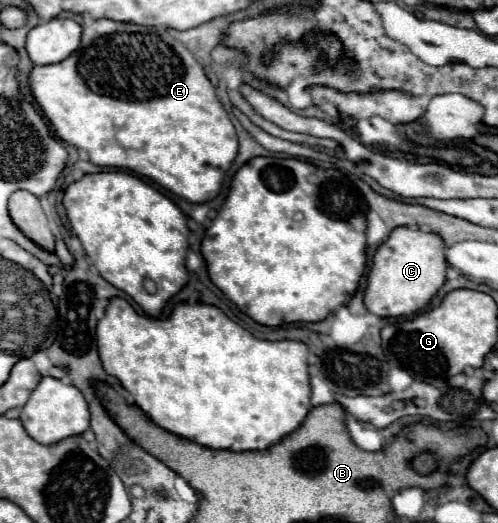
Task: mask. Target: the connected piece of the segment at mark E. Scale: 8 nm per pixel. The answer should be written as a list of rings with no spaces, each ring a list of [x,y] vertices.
[[[96,19],[94,23],[90,23],[84,29],[84,51],[78,49],[70,57],[66,57],[60,63],[54,63],[54,65],[34,67],[32,73],[30,73],[30,87],[32,87],[32,93],[34,93],[36,101],[38,101],[38,105],[44,111],[46,119],[56,129],[58,137],[62,141],[66,141],[66,143],[76,145],[78,149],[88,151],[92,163],[96,163],[100,167],[120,167],[120,169],[128,169],[128,171],[132,171],[136,175],[150,177],[160,187],[164,187],[164,189],[172,191],[174,195],[184,197],[186,201],[192,201],[192,203],[212,201],[220,193],[224,175],[230,169],[234,157],[238,155],[238,135],[236,135],[236,129],[234,129],[226,109],[222,107],[222,103],[220,103],[220,99],[216,95],[214,85],[206,77],[202,65],[194,59],[194,55],[178,39],[168,35],[166,27],[142,27],[142,25],[120,23],[120,21],[112,21],[112,19]]]

